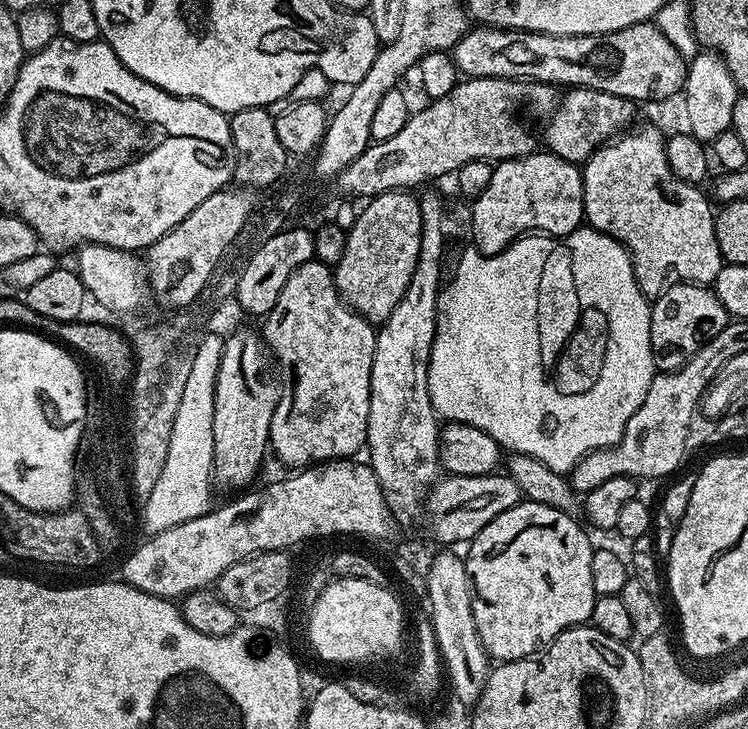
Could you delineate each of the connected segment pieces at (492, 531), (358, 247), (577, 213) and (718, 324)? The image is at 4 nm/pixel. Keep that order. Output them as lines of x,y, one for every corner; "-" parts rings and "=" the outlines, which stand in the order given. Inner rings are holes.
524,500
506,514
498,514
467,545
466,563
472,583
472,609
478,638
493,661
526,660
535,657
558,634
568,628
588,624
592,618
596,591
590,574
590,558
594,544
580,529
579,519
568,516
554,506
=
411,191
387,192
371,197
364,209
360,208
352,227
347,229
346,246
342,258
334,266
336,289
348,307
373,326
384,323
394,306
406,294
414,266
418,262
418,246
422,238
420,201
=
537,150
527,156
519,156
513,160
499,161
493,167
490,186
482,190
482,194
471,205
472,208
472,240
471,243
485,256
498,254
509,248
513,240
529,234
545,236
568,236
585,223
584,219
584,177
577,165
569,160
558,158
553,152
=
672,282
655,297
651,305
650,342
660,370
675,370
685,359
697,352
714,334
718,334
730,322
722,302
711,287
687,282

